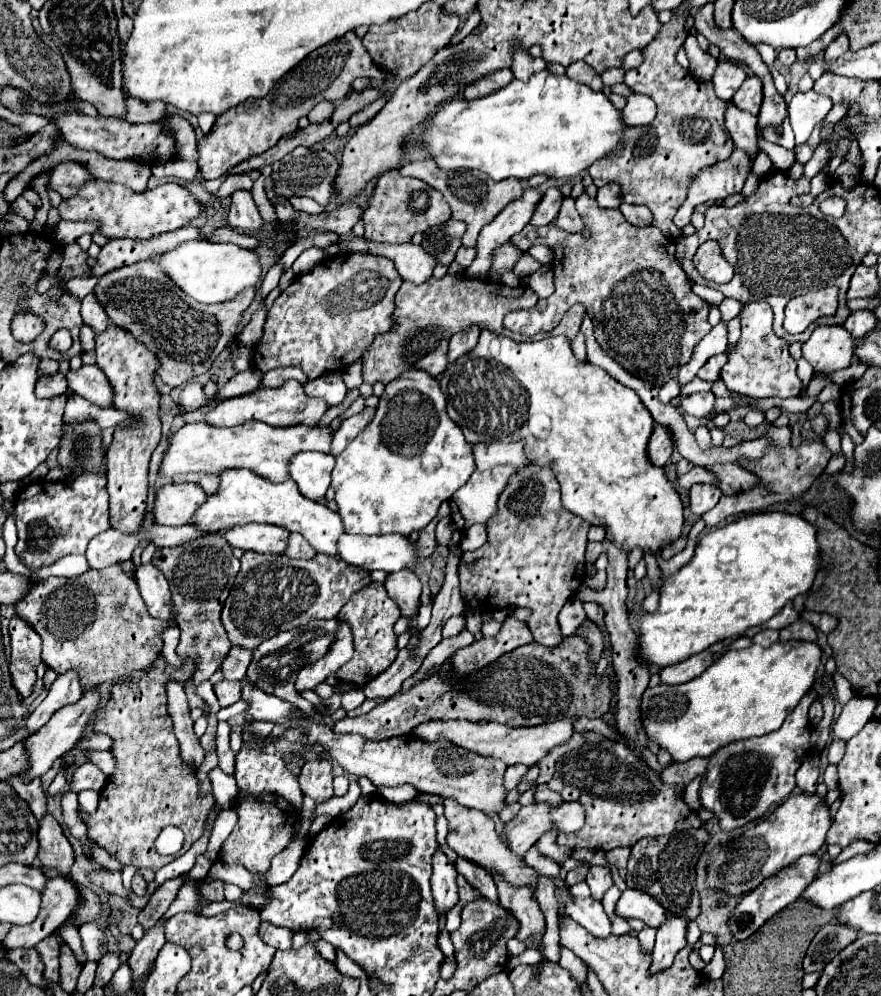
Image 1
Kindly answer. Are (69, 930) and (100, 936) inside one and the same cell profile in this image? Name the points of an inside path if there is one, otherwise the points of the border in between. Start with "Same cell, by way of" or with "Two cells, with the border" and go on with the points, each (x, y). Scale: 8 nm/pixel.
Two cells, with the border (79, 928), (83, 948), (87, 955), (87, 961)

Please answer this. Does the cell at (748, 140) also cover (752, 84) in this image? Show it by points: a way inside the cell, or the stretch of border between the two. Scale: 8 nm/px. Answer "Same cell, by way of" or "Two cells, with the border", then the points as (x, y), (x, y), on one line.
Two cells, with the border (731, 102), (734, 103), (734, 105), (736, 105), (738, 109), (741, 109), (742, 111), (748, 113), (752, 113), (752, 115), (757, 116)

